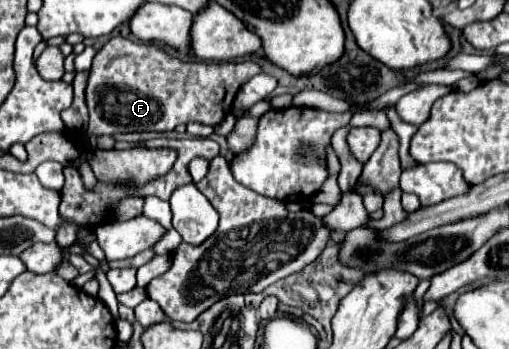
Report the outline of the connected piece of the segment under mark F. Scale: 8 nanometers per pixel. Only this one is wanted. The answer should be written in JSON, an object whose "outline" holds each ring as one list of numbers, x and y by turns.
{"outline":[[113,37,95,55,89,83,87,107,91,135,117,135,131,131,173,131,179,121,217,125,231,111,241,85,261,69,251,61,241,63,197,63,169,57,153,43,133,43]]}

